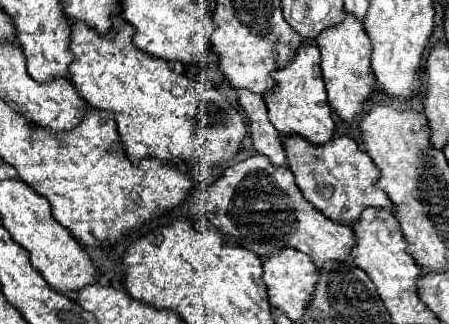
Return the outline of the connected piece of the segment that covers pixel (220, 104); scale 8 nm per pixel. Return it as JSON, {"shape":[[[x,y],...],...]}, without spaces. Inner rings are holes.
{"shape":[[[114,18],[114,28],[108,38],[100,36],[96,30],[80,22],[74,22],[70,44],[70,50],[76,56],[76,60],[70,64],[72,84],[86,98],[90,108],[108,110],[114,114],[120,138],[126,146],[126,154],[132,164],[140,162],[142,158],[156,158],[170,164],[198,162],[206,166],[230,162],[242,150],[242,140],[248,134],[244,116],[238,112],[238,108],[232,106],[228,98],[220,94],[210,82],[198,82],[176,74],[166,60],[152,58],[144,50],[136,48],[132,38],[134,28],[128,26],[122,18]]]}

